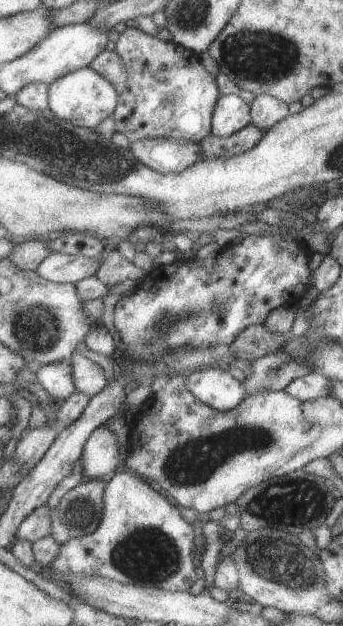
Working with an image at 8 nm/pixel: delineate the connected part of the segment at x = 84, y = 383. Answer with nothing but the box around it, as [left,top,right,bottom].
[72,353,109,398]

